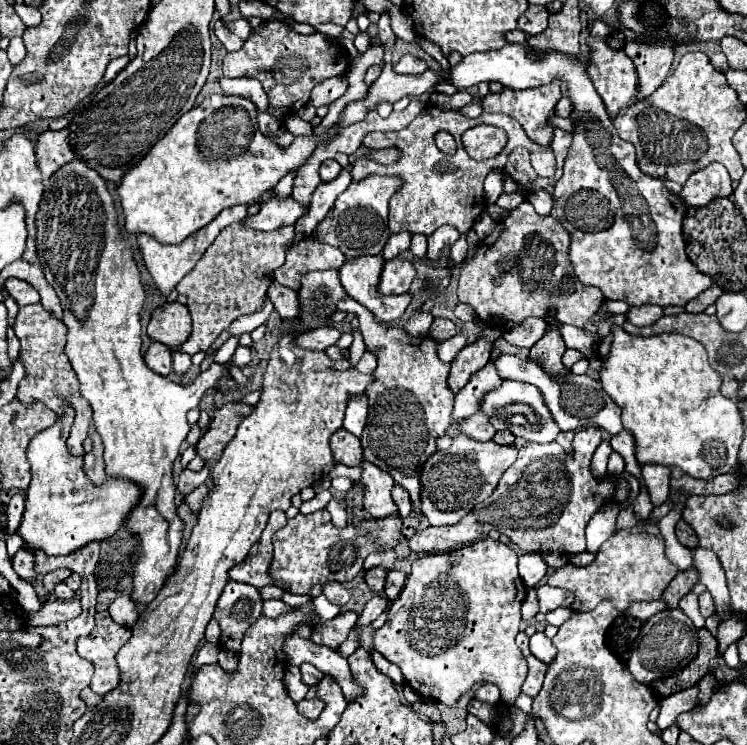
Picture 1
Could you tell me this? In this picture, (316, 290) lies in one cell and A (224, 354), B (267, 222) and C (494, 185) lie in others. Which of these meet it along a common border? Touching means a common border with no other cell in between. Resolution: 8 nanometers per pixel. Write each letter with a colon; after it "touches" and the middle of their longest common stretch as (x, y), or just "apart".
A: apart
B: apart
C: apart

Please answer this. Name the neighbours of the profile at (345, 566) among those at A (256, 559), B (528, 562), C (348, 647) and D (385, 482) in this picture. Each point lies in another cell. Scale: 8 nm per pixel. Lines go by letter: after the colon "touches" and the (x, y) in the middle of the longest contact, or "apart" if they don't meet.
A: touches (273, 551)
B: apart
C: apart
D: touches (384, 518)

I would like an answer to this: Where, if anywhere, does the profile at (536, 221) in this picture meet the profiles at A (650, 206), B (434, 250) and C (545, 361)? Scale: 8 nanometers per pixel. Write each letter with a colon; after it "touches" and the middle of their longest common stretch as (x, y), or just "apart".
A: touches (570, 262)
B: apart
C: touches (554, 319)

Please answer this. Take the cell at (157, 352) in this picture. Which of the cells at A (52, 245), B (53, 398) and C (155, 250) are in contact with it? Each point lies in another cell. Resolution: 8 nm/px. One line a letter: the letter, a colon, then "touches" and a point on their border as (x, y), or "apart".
A: touches (151, 369)
B: apart
C: apart

